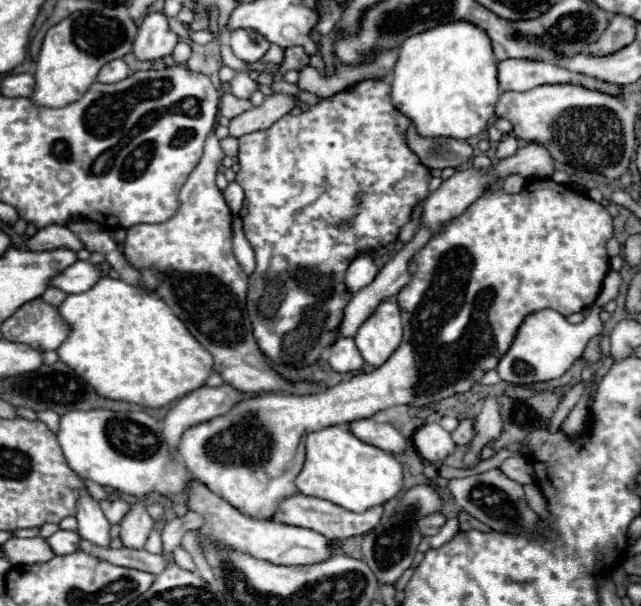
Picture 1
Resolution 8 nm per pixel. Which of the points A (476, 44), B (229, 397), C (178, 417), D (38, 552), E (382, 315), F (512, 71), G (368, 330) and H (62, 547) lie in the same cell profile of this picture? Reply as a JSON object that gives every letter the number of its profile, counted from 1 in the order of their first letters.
{"A":1,"B":2,"C":2,"D":3,"E":4,"F":5,"G":4,"H":6}

